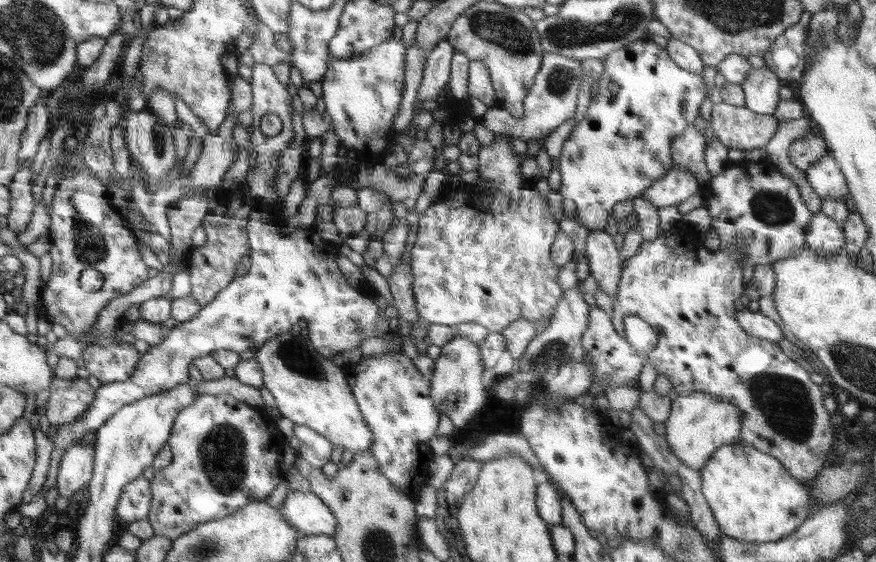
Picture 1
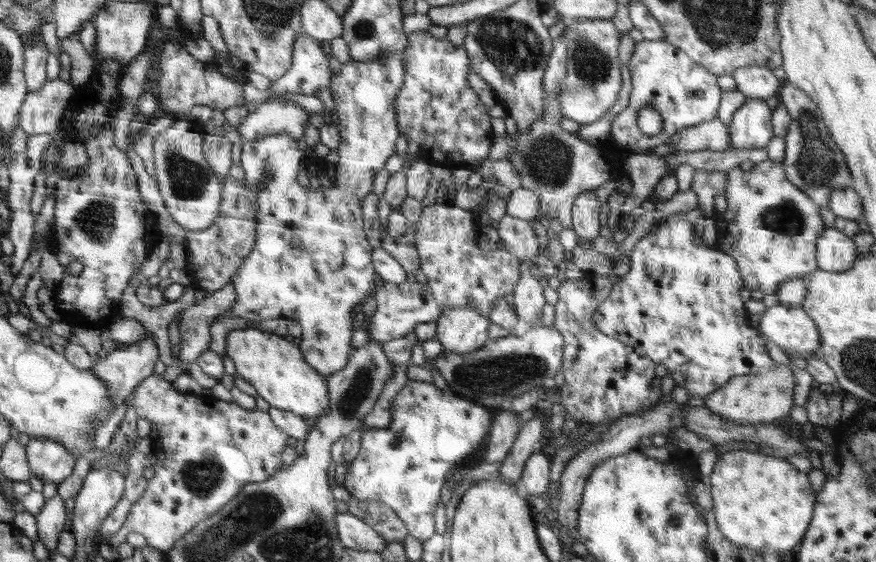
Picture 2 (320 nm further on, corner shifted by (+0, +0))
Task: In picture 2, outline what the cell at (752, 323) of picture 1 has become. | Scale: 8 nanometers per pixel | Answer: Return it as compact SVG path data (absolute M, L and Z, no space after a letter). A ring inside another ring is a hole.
M778 304L764 311L758 328L788 355L806 359L817 354L821 343L818 328L806 313L799 306Z

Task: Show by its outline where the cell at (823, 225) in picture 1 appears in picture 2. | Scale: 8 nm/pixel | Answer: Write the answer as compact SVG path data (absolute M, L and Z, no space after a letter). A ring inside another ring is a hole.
M825 227L817 242L817 269L825 272L845 272L858 259L856 243L834 227Z

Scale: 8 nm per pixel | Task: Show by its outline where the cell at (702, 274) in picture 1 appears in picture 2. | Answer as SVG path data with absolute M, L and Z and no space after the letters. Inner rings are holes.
M672 215L660 220L660 222L658 221L656 230L660 230L660 234L658 232L656 234L648 233L635 244L633 252L630 254L630 271L622 276L620 282L612 284L612 291L610 291L606 300L600 304L600 307L593 312L592 319L594 328L609 338L629 344L634 348L642 348L646 356L649 356L657 365L662 364L666 368L667 376L674 379L676 386L684 388L690 398L700 399L708 397L734 377L747 374L757 375L759 372L771 369L776 362L770 358L764 340L758 334L758 330L751 326L747 317L745 304L740 297L740 291L744 289L744 281L742 281L742 275L738 273L736 261L730 255L721 252L717 246L707 246L707 248L696 246L694 240L692 240L692 235L690 235L693 225L688 220L682 222L683 218L683 216Z

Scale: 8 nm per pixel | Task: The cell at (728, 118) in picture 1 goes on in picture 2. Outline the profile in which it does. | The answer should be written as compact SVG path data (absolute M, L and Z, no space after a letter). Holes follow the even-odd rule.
M718 118L680 129L665 144L686 152L732 149L729 126Z

